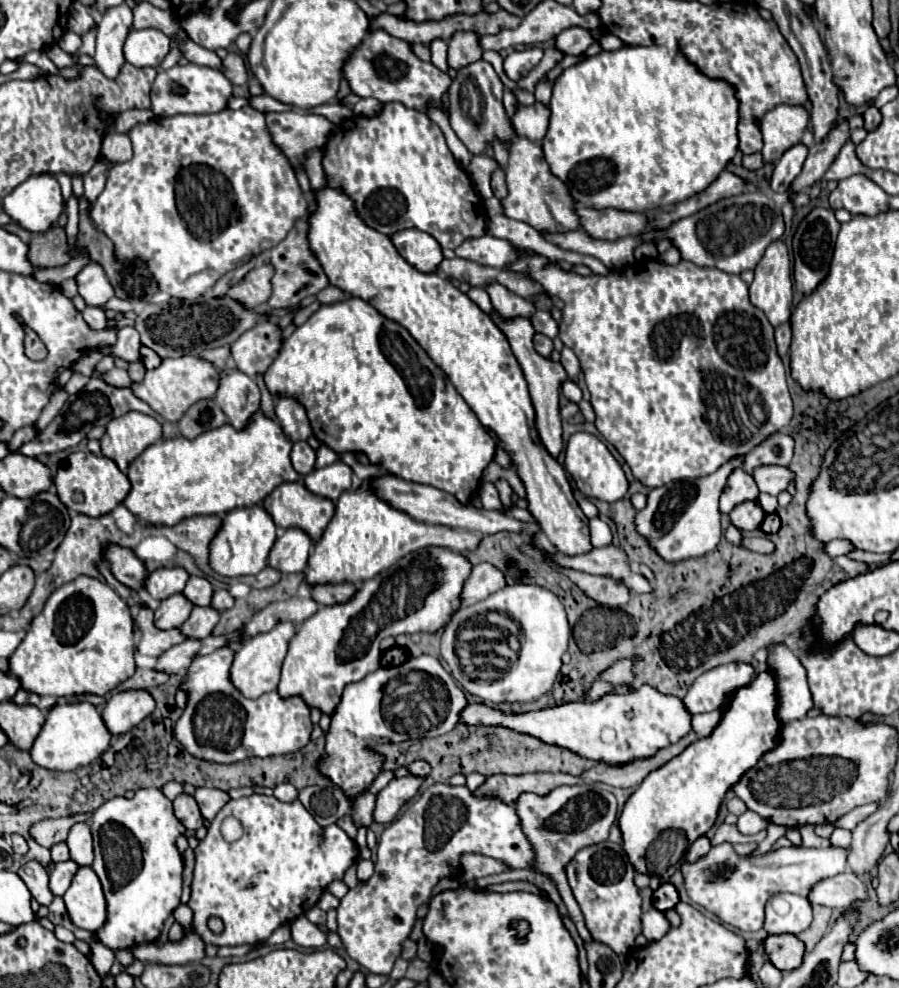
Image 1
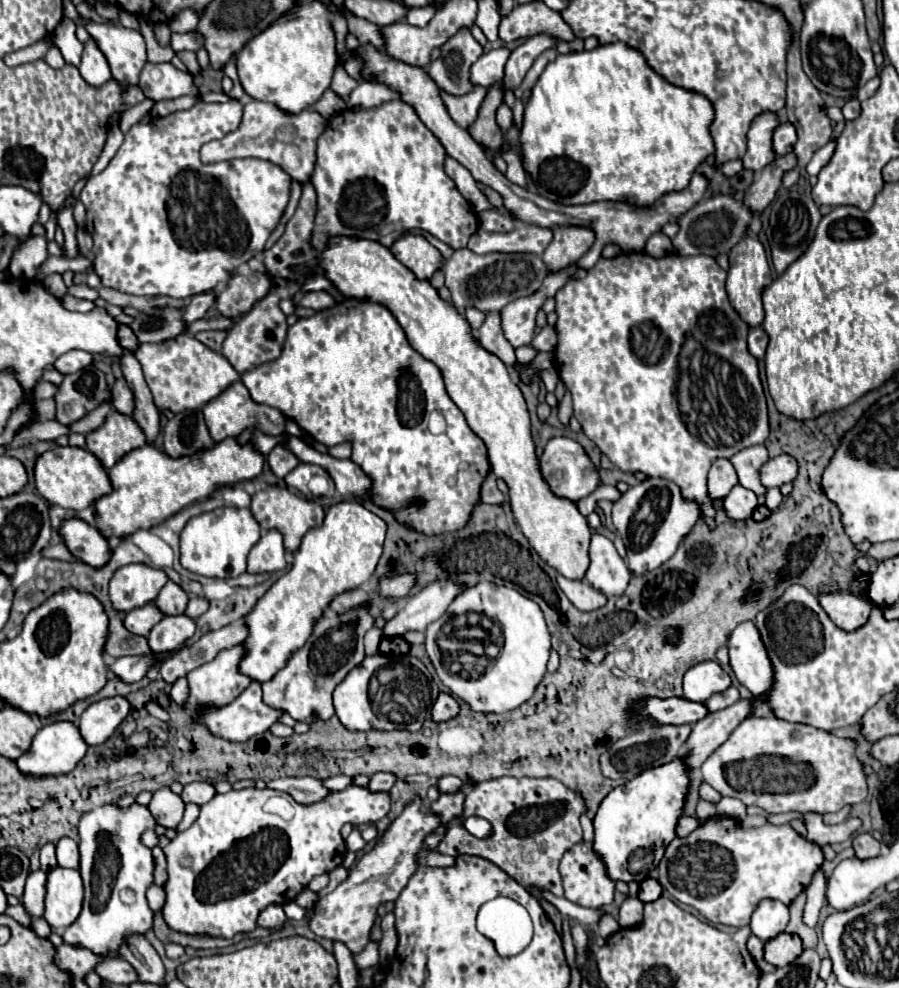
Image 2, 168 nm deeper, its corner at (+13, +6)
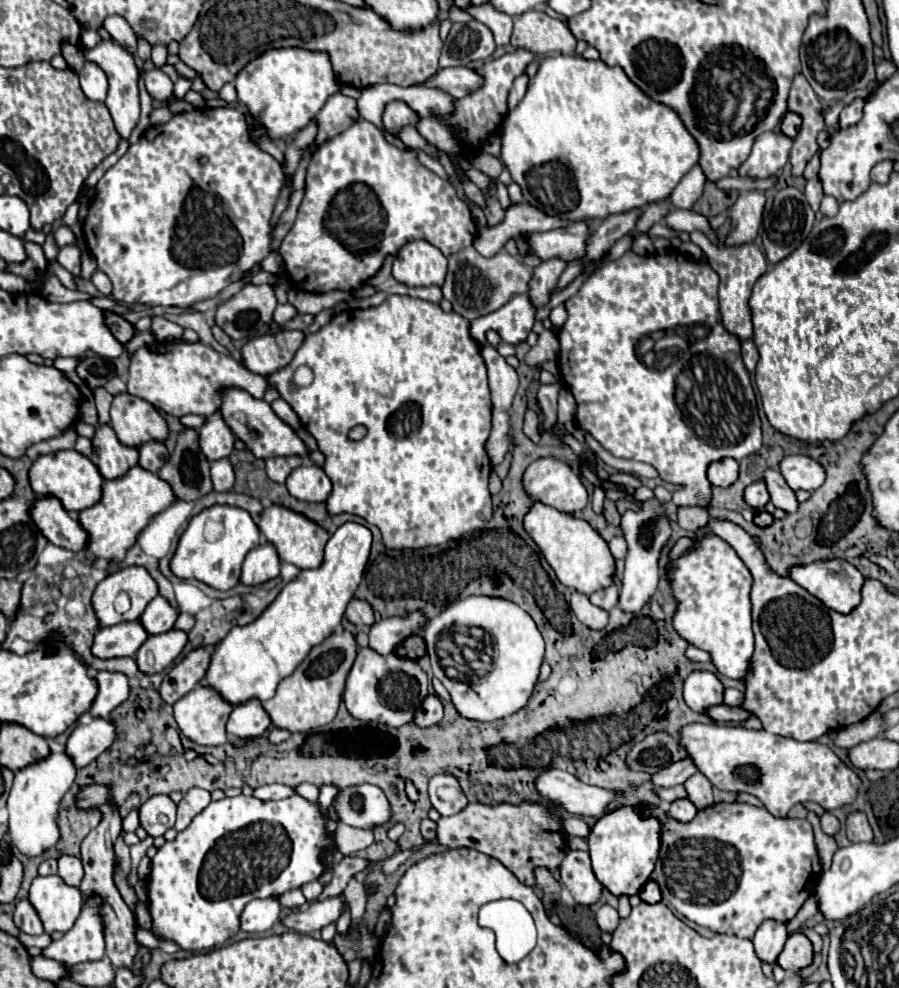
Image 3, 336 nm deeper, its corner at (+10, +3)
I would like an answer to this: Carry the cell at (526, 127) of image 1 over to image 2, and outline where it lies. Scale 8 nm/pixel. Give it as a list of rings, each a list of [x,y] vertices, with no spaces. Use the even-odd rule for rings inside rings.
[[[502,103],[500,107],[498,107],[498,111],[496,111],[496,121],[498,121],[498,125],[500,125],[500,129],[506,133],[514,123],[512,123],[512,109],[506,105],[506,103]]]

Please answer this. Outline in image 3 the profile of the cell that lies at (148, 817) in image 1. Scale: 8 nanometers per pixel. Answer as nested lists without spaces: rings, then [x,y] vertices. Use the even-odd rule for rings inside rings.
[[[89,898],[83,904],[81,916],[75,926],[63,934],[63,938],[53,940],[47,948],[41,950],[43,956],[57,960],[65,966],[101,960],[105,956],[105,938],[103,938],[103,922],[99,918],[101,898]]]

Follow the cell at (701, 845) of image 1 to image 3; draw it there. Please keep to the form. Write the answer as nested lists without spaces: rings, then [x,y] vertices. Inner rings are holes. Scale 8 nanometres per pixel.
[[[683,798],[683,800],[675,800],[671,802],[671,808],[669,808],[669,816],[679,820],[679,822],[691,822],[697,814],[697,808],[691,804],[691,800]]]

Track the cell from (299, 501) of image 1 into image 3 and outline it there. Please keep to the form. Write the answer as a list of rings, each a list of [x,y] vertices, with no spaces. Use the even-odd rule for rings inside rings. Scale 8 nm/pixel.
[[[273,504],[273,506],[263,510],[259,528],[265,534],[267,542],[271,542],[275,546],[281,562],[295,564],[301,570],[319,568],[319,564],[323,564],[323,544],[327,544],[329,534],[319,524],[305,518],[303,514],[297,514],[297,512],[289,510],[289,508]]]

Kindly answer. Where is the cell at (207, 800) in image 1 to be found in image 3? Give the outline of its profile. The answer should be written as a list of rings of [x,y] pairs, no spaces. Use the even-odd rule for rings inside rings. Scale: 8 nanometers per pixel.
[[[191,788],[183,800],[177,804],[177,822],[175,822],[175,830],[185,830],[189,826],[189,822],[193,820],[195,814],[199,814],[205,806],[209,806],[211,796],[207,790],[203,788]]]

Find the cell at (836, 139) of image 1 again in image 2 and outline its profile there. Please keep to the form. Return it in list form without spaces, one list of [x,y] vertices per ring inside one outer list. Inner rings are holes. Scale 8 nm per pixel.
[[[788,153],[786,157],[778,157],[770,165],[766,165],[760,177],[756,177],[754,183],[746,191],[746,197],[744,197],[746,207],[750,207],[752,213],[764,211],[770,205],[770,201],[776,197],[776,191],[782,185],[784,173],[792,171],[794,167],[796,167],[794,153]]]

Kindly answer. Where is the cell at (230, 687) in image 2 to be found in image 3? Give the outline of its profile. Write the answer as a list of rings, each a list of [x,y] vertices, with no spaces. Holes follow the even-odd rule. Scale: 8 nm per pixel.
[[[197,684],[187,696],[177,700],[173,708],[177,726],[189,740],[201,746],[227,744],[225,722],[233,708],[213,688]]]

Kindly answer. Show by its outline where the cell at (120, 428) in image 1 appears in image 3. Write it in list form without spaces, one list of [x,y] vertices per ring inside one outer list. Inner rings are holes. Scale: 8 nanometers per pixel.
[[[103,424],[95,430],[93,448],[95,450],[93,450],[91,462],[99,468],[103,480],[121,478],[139,460],[139,452],[135,448],[123,446],[109,424]]]

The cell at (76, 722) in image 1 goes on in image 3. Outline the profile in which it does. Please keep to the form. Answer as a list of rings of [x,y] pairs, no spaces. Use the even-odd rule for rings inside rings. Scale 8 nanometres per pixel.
[[[65,752],[49,754],[47,758],[15,772],[15,782],[7,798],[9,840],[21,854],[33,858],[53,848],[59,842],[59,826],[57,826],[59,802],[63,794],[71,788],[75,780],[75,772],[77,770]]]

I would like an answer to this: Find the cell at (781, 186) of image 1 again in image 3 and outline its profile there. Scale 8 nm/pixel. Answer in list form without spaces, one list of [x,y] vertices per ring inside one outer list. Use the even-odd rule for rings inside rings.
[[[787,112],[785,118],[783,118],[783,124],[781,124],[781,130],[783,130],[783,134],[793,138],[799,132],[799,124],[801,124],[799,116],[795,116],[795,112]]]

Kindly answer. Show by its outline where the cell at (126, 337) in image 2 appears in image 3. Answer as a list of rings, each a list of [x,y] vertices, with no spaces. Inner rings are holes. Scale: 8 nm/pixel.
[[[105,312],[105,324],[107,328],[111,330],[111,334],[121,342],[121,344],[127,344],[131,338],[133,338],[133,326],[119,314],[115,312]]]

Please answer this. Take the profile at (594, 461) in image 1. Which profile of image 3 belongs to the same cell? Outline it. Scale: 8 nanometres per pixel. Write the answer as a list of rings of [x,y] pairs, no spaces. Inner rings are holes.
[[[541,458],[527,466],[523,488],[533,502],[553,506],[559,512],[579,512],[587,504],[587,490],[569,464]]]

